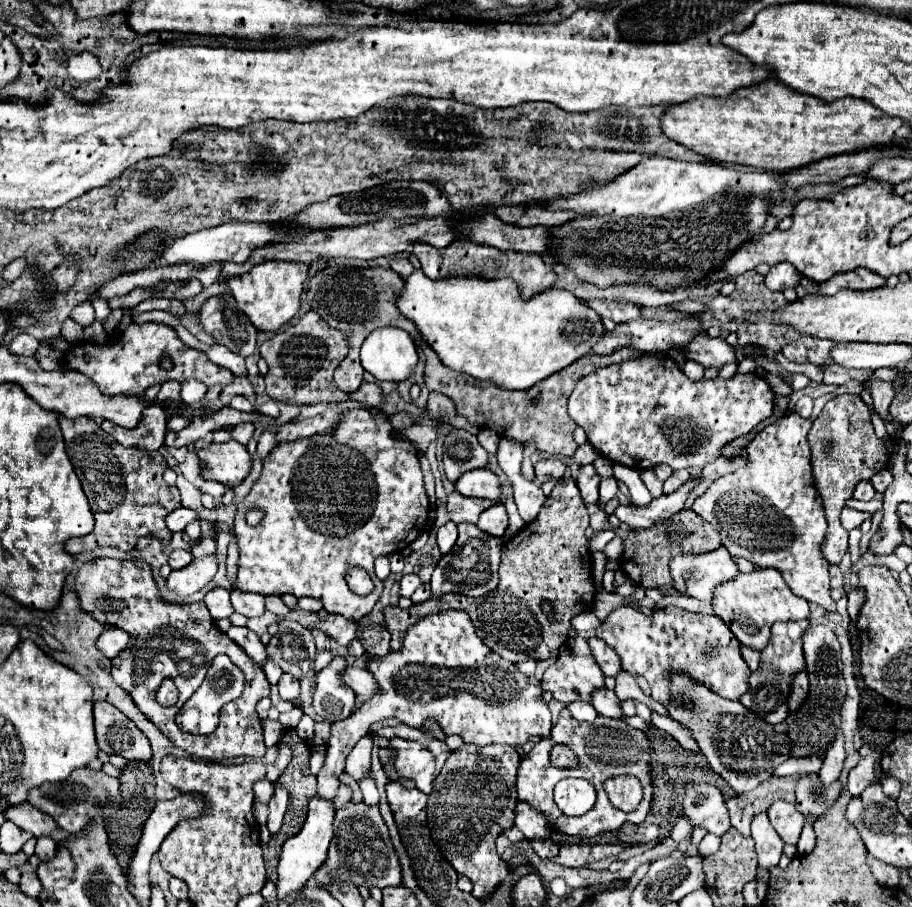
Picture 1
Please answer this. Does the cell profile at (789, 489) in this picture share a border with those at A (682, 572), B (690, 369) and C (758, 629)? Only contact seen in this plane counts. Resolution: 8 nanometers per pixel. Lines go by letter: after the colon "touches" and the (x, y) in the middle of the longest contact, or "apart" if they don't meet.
A: touches (727, 550)
B: apart
C: touches (785, 582)

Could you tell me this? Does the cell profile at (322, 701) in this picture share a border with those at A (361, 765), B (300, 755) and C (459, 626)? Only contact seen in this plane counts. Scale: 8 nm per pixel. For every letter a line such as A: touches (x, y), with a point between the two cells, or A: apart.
A: apart
B: apart
C: touches (346, 717)

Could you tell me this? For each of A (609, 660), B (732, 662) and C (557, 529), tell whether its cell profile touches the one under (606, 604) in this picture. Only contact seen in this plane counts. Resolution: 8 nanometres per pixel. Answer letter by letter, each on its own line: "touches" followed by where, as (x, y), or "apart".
A: apart
B: touches (613, 609)
C: touches (594, 599)

